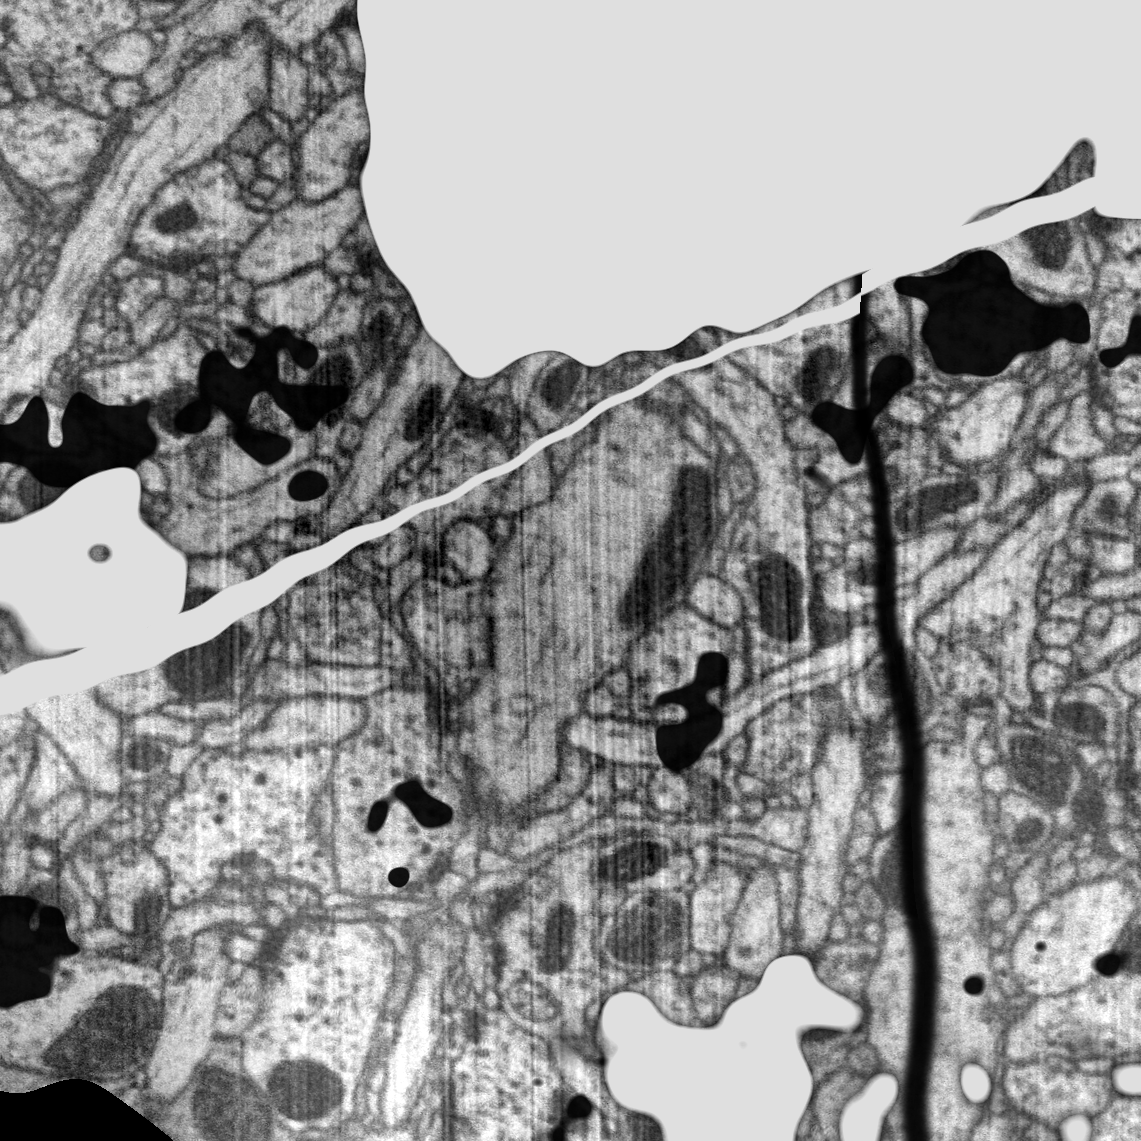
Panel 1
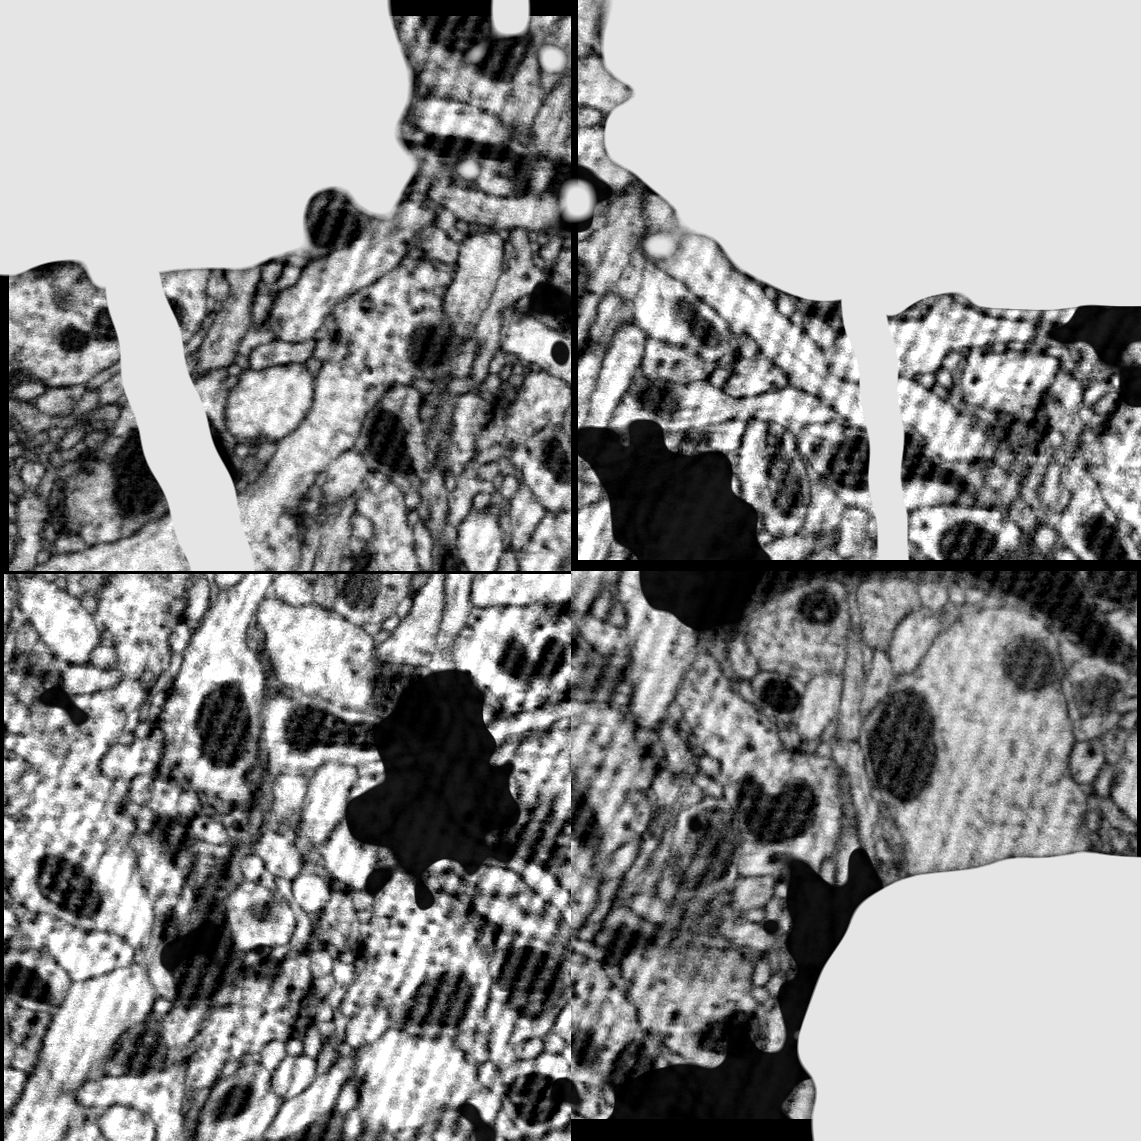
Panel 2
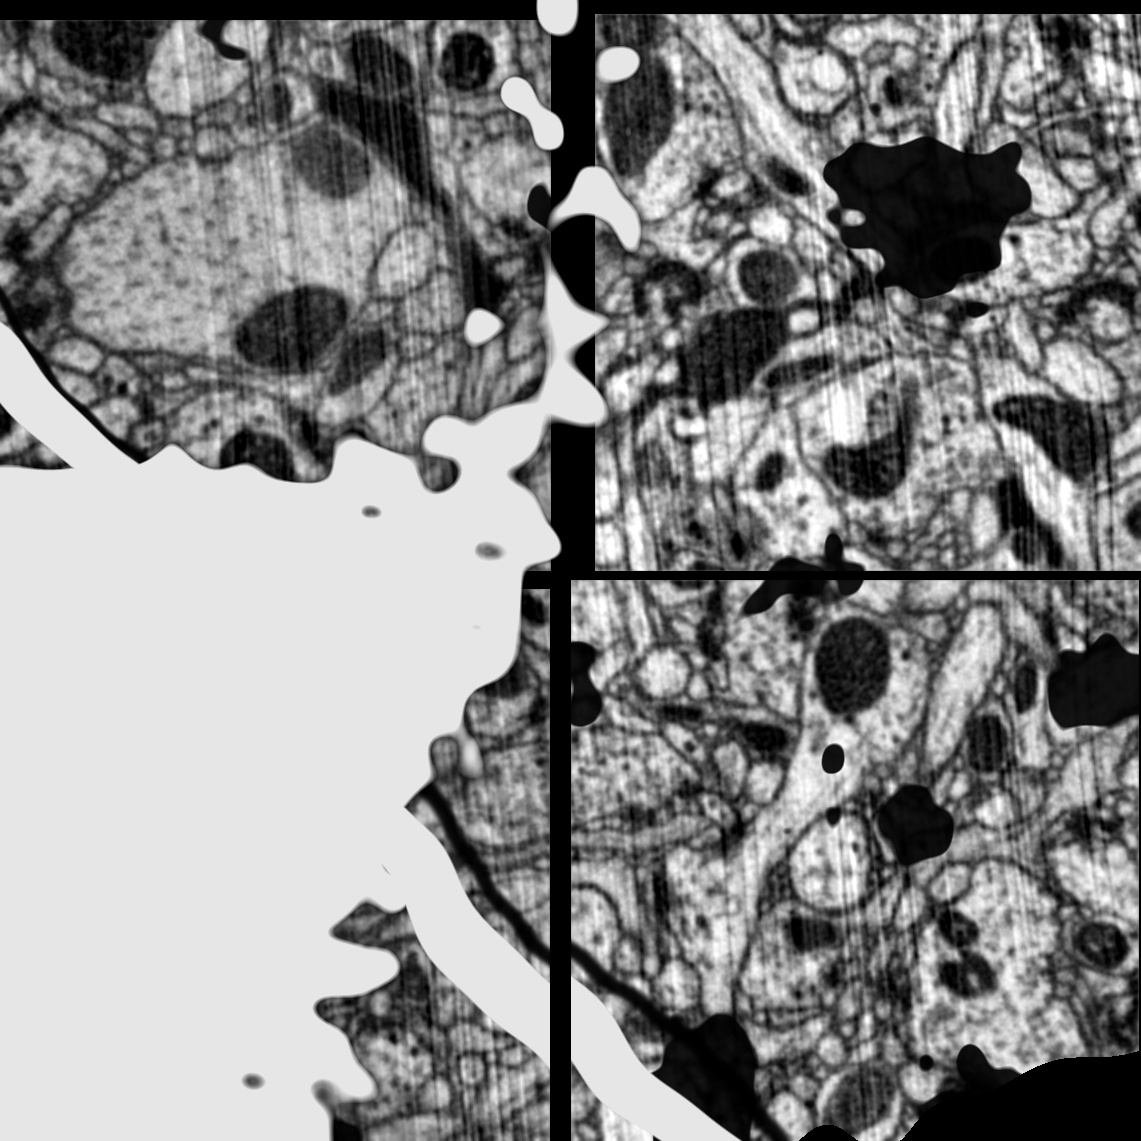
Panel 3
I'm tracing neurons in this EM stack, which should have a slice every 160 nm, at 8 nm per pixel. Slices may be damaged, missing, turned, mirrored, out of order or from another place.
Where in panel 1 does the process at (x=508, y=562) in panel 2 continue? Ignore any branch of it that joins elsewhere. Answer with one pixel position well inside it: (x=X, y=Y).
(x=532, y=481)

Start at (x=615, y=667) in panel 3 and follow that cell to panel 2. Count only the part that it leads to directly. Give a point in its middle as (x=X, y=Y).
(x=525, y=513)

